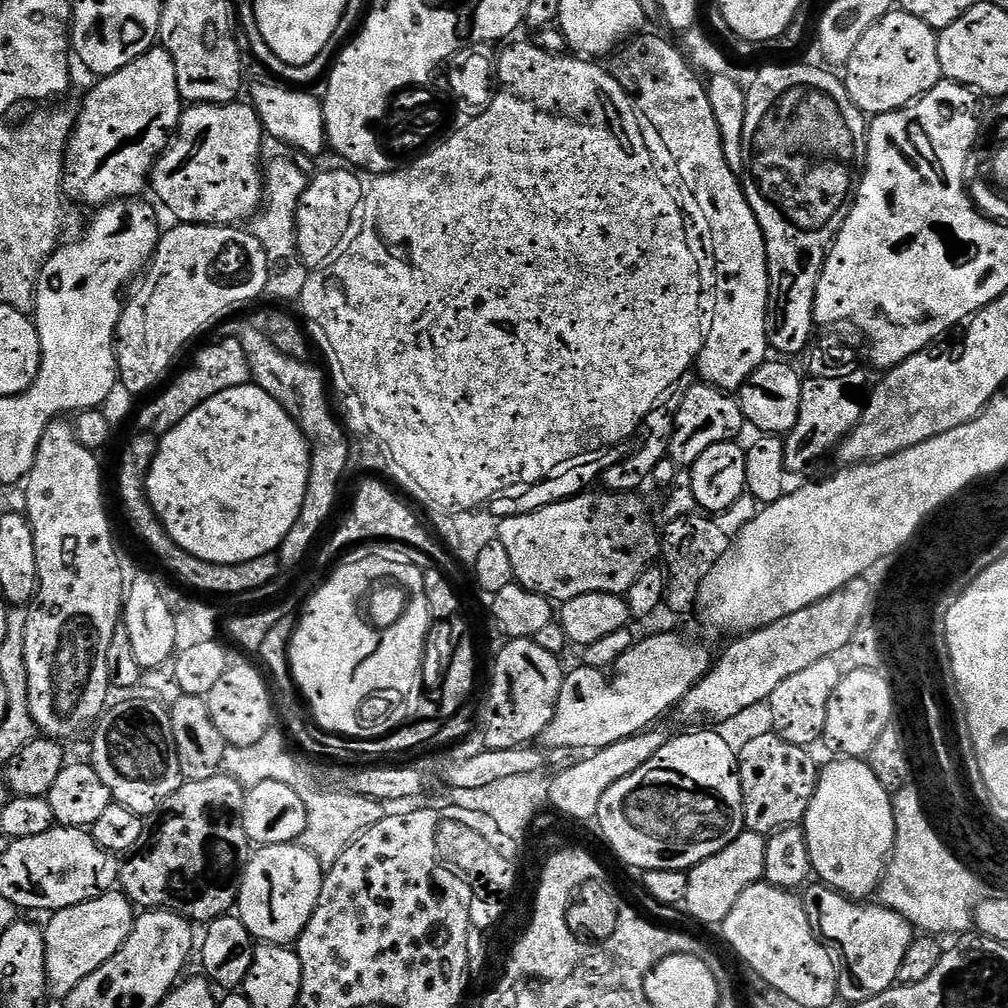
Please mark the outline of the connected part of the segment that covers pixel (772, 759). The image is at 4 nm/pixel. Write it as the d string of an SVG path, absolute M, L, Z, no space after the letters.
M765 730L761 736L752 736L744 745L739 745L740 785L742 786L742 802L744 803L744 827L747 831L756 832L762 837L769 837L779 828L791 828L803 821L806 810L810 806L810 798L814 798L818 763L807 748L799 748L771 731Z

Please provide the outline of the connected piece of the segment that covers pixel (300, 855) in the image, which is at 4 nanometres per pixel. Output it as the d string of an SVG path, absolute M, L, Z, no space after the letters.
M303 843L295 844L269 844L260 846L251 853L248 865L240 878L240 898L238 901L238 915L253 941L265 944L295 945L302 930L310 922L314 910L318 906L318 898L322 890L325 869L321 868L319 858L311 847Z

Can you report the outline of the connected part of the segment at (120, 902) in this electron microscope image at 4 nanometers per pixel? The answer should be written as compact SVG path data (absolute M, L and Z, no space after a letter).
M119 890L103 892L98 898L51 913L48 924L43 925L49 993L57 998L68 996L82 978L90 978L98 966L110 962L126 942L133 919L134 905Z

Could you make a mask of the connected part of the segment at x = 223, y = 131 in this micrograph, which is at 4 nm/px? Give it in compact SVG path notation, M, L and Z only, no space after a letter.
M233 102L231 104L193 104L185 107L180 113L180 126L176 130L175 137L168 149L158 157L156 167L152 170L150 177L151 191L156 191L156 196L176 215L175 219L181 224L223 224L225 226L236 226L249 218L255 217L261 211L266 200L266 180L262 175L262 160L260 164L260 151L264 148L266 133L264 124L260 121L260 116L251 103Z

